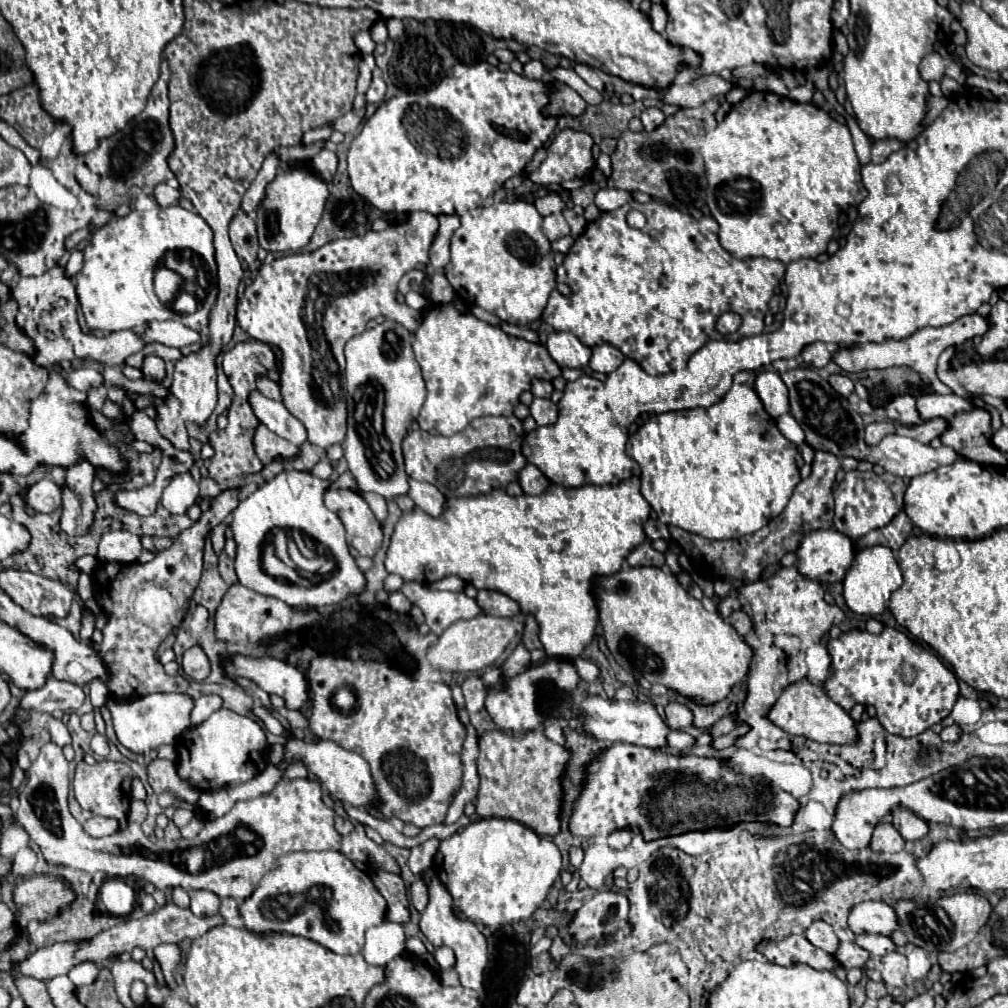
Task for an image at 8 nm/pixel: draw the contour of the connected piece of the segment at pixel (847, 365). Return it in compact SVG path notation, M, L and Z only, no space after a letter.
M978 313L964 315L946 327L938 327L938 329L924 327L902 341L890 339L890 341L882 341L882 343L864 343L864 345L854 345L854 347L844 347L836 353L836 363L844 371L850 371L850 373L858 373L864 369L886 369L886 367L894 367L894 365L904 365L904 367L918 371L924 379L936 379L936 361L944 349L962 345L964 341L972 341L974 337L982 337L988 329L990 329L990 323L984 317L980 317Z

